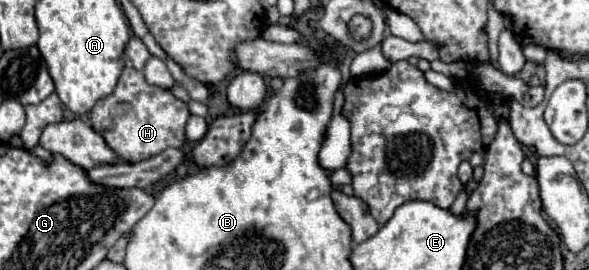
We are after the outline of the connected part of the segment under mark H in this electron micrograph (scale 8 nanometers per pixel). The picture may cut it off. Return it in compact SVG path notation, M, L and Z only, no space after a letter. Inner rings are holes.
M125 68L115 92L95 104L91 126L125 162L141 162L161 154L169 146L179 148L185 142L185 122L189 116L185 102L177 100L169 90L147 84L143 72Z

